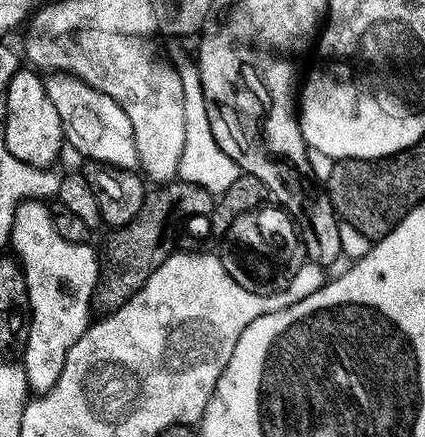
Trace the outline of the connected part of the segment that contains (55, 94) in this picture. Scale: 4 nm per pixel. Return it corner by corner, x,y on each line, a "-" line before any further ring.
53,73
47,77
46,85
50,100
54,100
54,108
58,108
64,141
69,147
73,146
82,157
93,158
96,164
103,164
108,168
137,169
134,128
130,124
130,116
126,116
118,100
106,96
106,92
98,92
98,88
72,74

